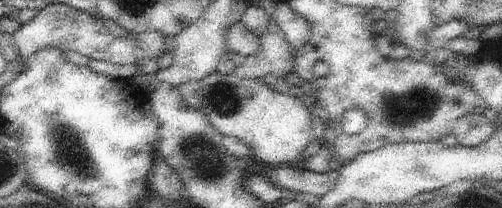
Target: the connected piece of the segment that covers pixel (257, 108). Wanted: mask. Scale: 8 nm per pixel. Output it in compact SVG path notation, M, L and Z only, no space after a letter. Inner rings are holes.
M220 70L200 80L202 110L210 124L222 134L244 140L254 150L254 160L262 166L294 164L302 158L302 150L314 140L310 130L310 114L306 106L290 94L274 92L260 80L242 80L234 72L222 74Z

